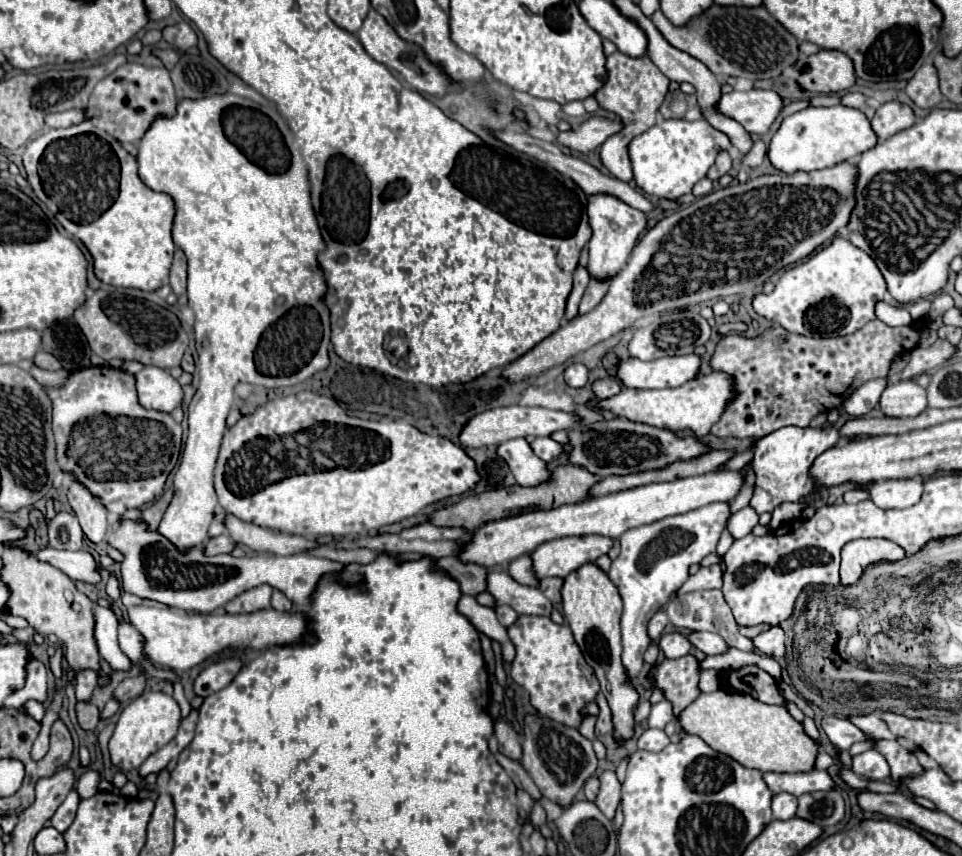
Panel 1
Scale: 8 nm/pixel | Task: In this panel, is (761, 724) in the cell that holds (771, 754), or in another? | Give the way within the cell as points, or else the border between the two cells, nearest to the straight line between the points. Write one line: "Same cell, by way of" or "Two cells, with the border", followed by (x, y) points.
Same cell, by way of (766, 739)

